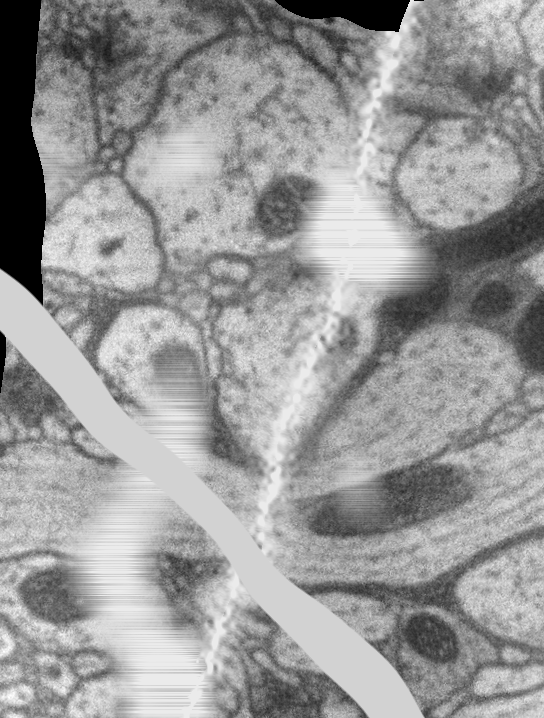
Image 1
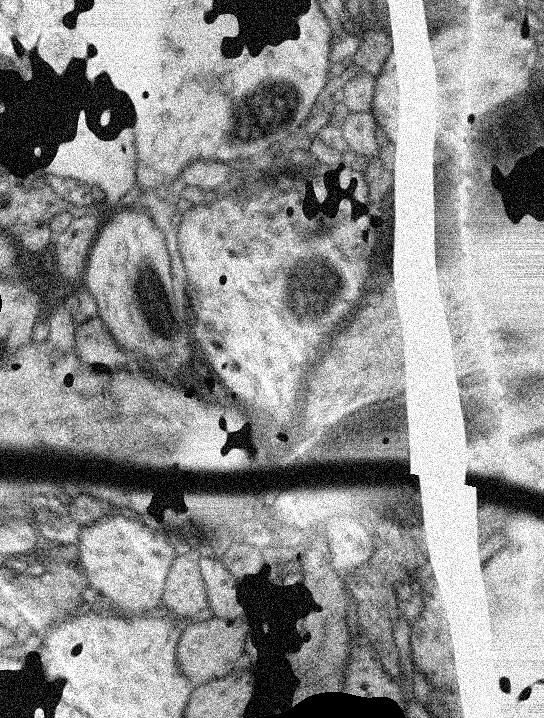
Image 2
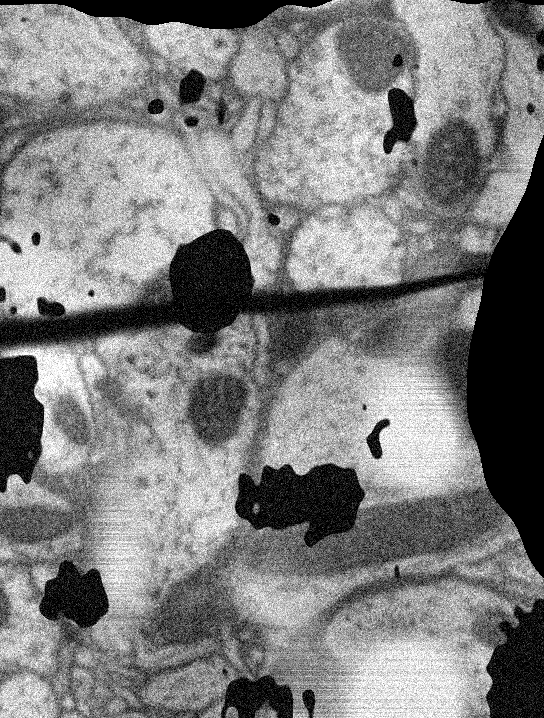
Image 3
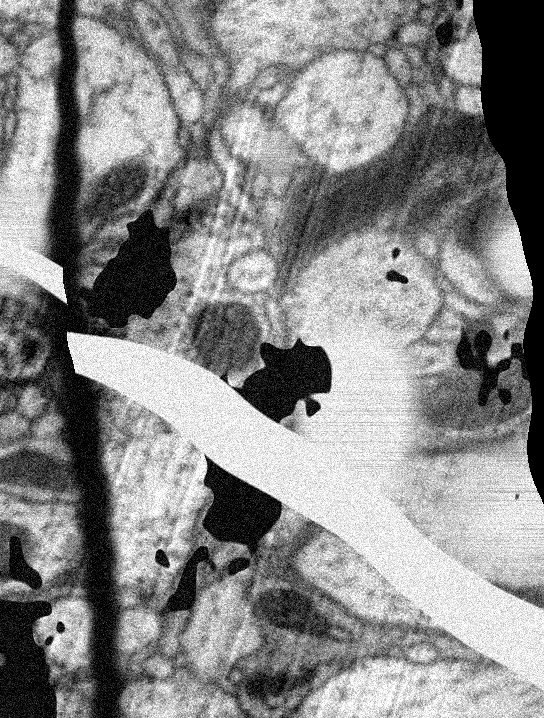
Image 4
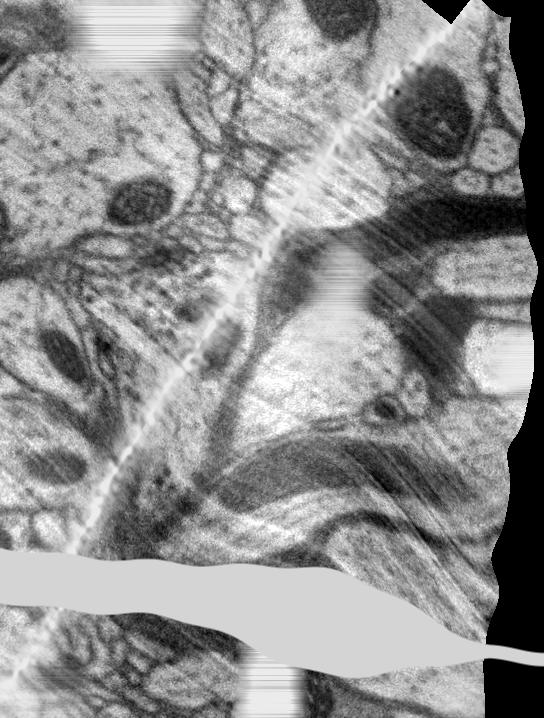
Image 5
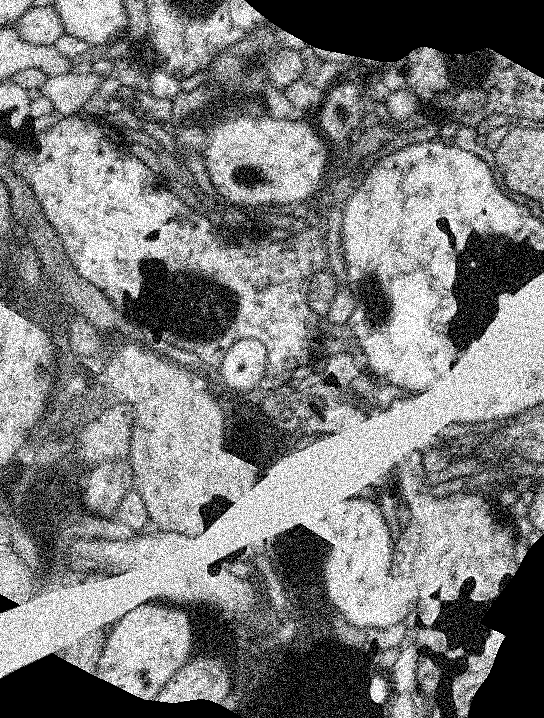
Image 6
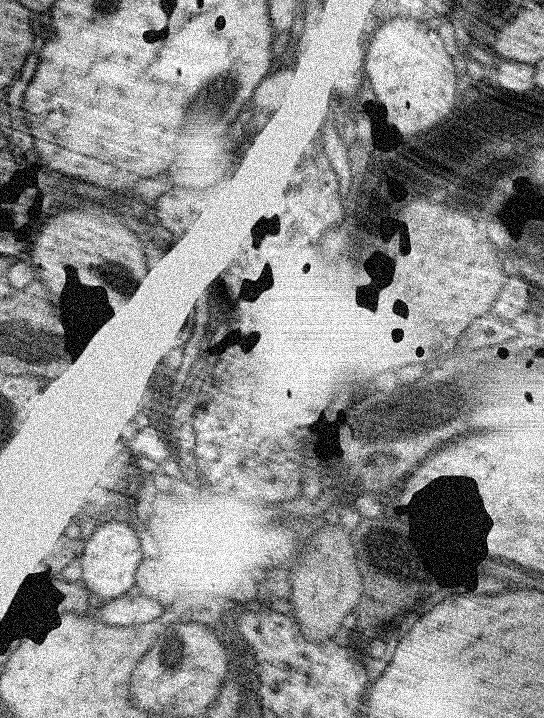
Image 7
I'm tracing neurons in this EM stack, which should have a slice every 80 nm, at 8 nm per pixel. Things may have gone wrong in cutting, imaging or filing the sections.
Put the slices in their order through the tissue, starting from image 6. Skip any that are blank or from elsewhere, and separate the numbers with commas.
6, 4, 7, 3, 5, 2, 1

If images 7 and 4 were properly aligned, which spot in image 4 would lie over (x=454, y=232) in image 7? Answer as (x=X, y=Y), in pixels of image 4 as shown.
(x=385, y=265)

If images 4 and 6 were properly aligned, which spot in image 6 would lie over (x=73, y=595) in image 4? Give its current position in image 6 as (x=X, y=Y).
(x=115, y=26)

